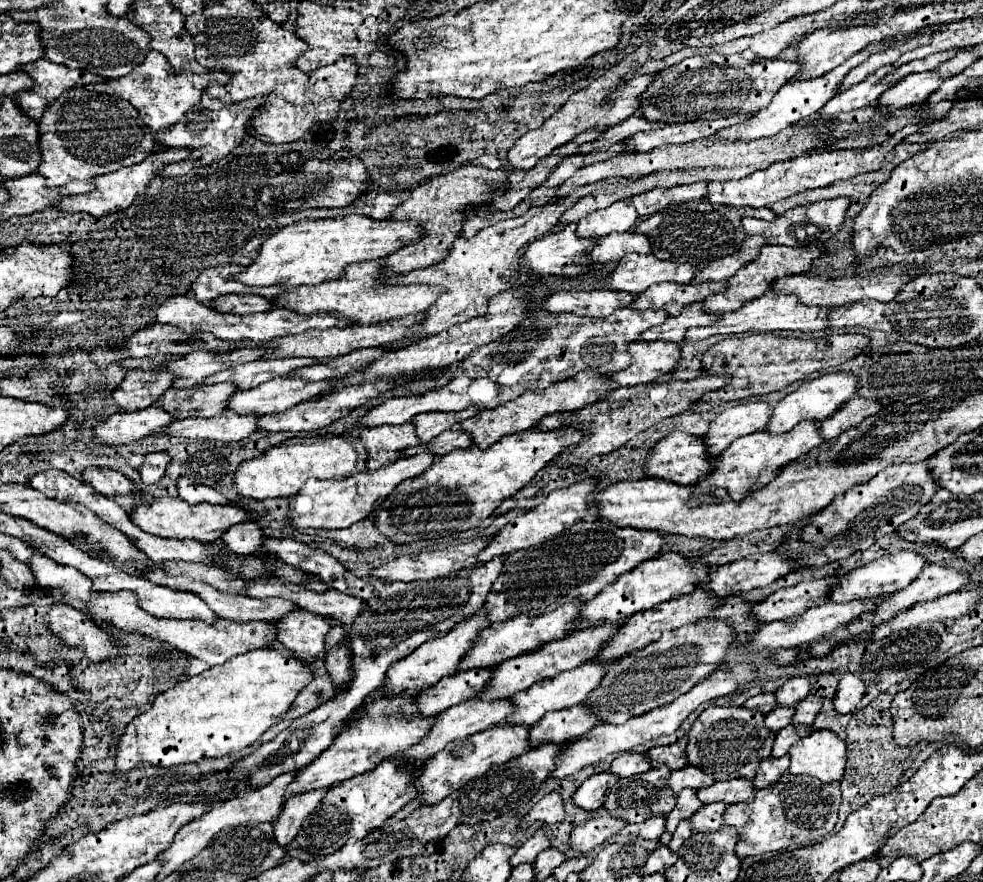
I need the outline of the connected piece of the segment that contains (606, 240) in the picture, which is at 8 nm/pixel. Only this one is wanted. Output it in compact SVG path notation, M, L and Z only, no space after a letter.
M633 232L609 234L609 236L603 236L603 238L597 240L597 246L593 246L593 250L589 250L581 258L581 264L585 264L585 262L599 262L599 264L619 262L629 252L649 254L651 244L649 244L649 240L645 236L633 234Z

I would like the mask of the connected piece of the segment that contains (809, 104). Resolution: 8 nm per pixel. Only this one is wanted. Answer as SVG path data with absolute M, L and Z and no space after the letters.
M879 44L879 46L867 46L865 50L861 50L859 54L851 56L847 62L843 62L841 66L837 66L835 70L831 70L829 74L823 74L823 76L813 78L813 80L787 82L787 84L785 84L785 86L773 96L773 102L771 102L765 110L753 114L751 118L739 122L739 124L735 124L735 126L727 126L725 130L721 130L721 134L713 134L713 138L743 140L743 142L749 142L749 140L757 140L757 138L767 138L767 136L779 134L779 132L785 130L787 126L791 126L791 124L795 124L795 122L799 122L799 120L803 120L803 118L815 114L817 110L821 110L821 108L827 104L827 100L831 100L831 98L837 94L835 90L837 90L839 82L843 80L843 76L845 76L851 68L855 68L857 64L861 64L869 54L879 52L879 50L885 50L885 48L887 48L887 46L883 46L883 44Z

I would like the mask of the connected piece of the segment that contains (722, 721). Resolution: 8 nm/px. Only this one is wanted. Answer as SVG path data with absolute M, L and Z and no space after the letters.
M709 706L693 722L687 738L687 758L689 764L701 768L713 780L731 778L753 778L761 760L771 754L773 732L763 726L763 714L757 710L747 710L743 706Z

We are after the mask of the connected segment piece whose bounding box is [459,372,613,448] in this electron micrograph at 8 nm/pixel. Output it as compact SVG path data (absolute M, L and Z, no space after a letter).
M581 372L573 378L567 378L565 382L557 382L545 390L529 390L525 394L521 394L519 398L515 400L509 400L493 410L481 410L477 416L461 422L461 430L471 434L473 438L473 446L477 448L489 448L491 444L495 444L499 438L507 436L507 434L515 434L515 432L521 432L521 430L529 430L533 426L539 424L539 420L543 416L549 416L549 414L555 414L555 412L571 412L571 410L577 410L585 404L591 404L599 398L605 398L609 394L609 390L613 388L613 384L603 376L603 374L597 374L597 372Z

